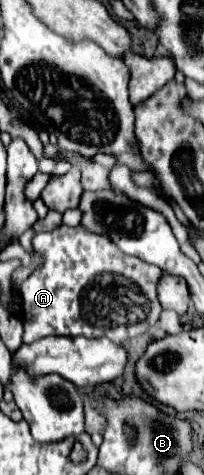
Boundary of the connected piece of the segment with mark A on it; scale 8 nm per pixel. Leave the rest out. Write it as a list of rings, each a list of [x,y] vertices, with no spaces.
[[[60,223],[56,229],[52,231],[40,231],[40,233],[34,233],[32,237],[32,247],[34,251],[38,251],[42,257],[44,257],[44,265],[32,273],[26,281],[22,281],[18,293],[20,293],[20,317],[22,317],[22,323],[24,323],[24,343],[34,343],[38,339],[44,339],[44,337],[50,337],[50,335],[68,335],[68,337],[78,337],[78,335],[84,335],[84,337],[108,337],[112,339],[114,343],[120,343],[124,345],[130,337],[134,335],[140,335],[144,333],[146,329],[150,329],[158,317],[160,317],[160,303],[158,303],[158,297],[156,297],[156,283],[162,275],[162,271],[154,265],[148,265],[136,257],[130,257],[130,255],[124,255],[122,251],[116,251],[116,247],[112,247],[112,243],[108,243],[108,239],[100,239],[100,235],[88,235],[88,231],[84,231],[82,227],[68,227],[64,223]]]

